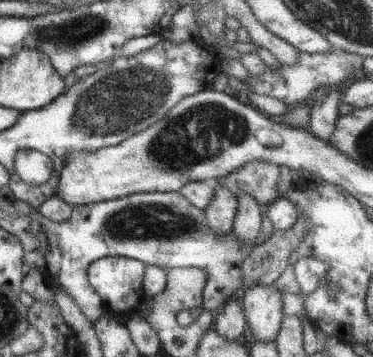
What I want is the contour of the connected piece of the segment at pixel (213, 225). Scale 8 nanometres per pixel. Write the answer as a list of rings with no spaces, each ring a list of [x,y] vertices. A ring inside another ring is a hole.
[[[215,186],[213,199],[209,206],[204,208],[209,228],[215,232],[215,236],[221,236],[233,228],[235,215],[239,211],[238,198],[228,189]]]

